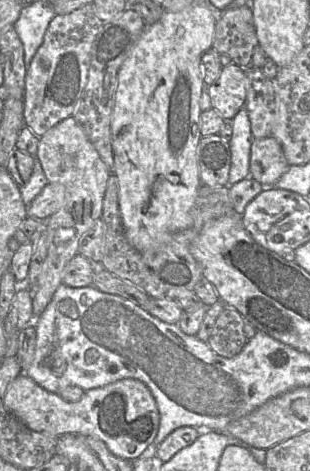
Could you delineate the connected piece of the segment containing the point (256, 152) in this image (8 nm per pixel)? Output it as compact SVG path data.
M273 136L254 139L250 152L250 177L261 185L274 185L289 164L281 144Z

